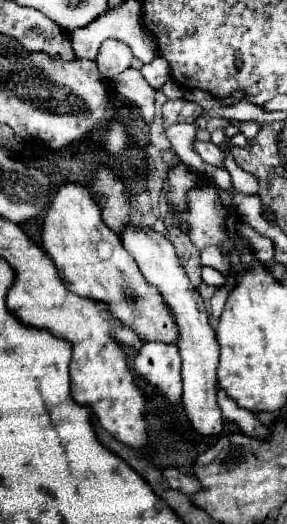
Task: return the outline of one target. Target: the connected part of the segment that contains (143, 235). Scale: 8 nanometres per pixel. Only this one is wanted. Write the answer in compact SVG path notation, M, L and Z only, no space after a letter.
M129 226L121 232L123 248L135 258L145 280L161 290L161 296L169 310L175 316L179 326L179 352L181 352L181 376L183 376L183 408L197 434L217 436L223 430L221 408L217 404L217 360L219 348L215 332L209 324L209 316L203 304L203 298L189 282L181 262L177 260L173 244L159 232L149 226Z

